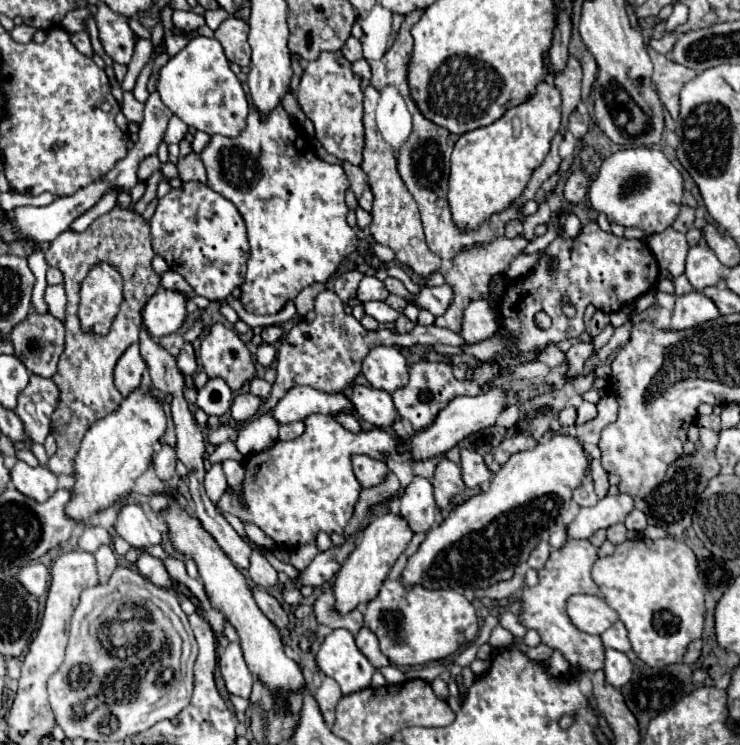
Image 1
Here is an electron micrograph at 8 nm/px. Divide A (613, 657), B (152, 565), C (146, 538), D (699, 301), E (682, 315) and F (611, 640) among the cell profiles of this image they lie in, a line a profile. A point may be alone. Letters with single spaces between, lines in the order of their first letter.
A
B
C
D E
F

